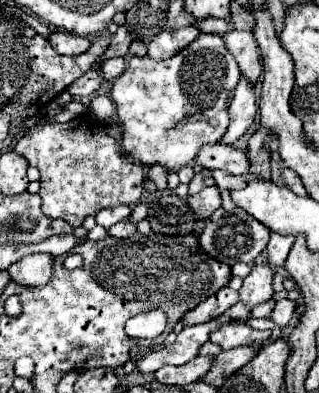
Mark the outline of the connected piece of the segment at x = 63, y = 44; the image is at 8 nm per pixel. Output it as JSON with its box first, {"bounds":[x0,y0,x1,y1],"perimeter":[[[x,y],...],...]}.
{"bounds":[48,32,90,56],"perimeter":[[[52,32],[48,36],[50,44],[54,46],[56,52],[66,54],[66,56],[74,56],[74,54],[82,54],[90,48],[90,38],[86,36],[74,36],[68,32]]]}

